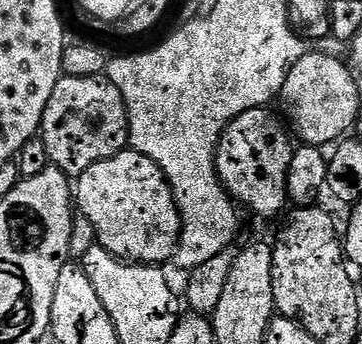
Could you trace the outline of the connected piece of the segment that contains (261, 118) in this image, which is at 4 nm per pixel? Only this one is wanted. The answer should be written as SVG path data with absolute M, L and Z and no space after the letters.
M262 108L243 112L226 128L221 142L217 145L217 174L221 178L221 183L225 185L225 191L234 203L242 207L245 205L257 218L273 218L289 202L287 172L291 168L295 142L286 123L284 121L281 123L271 111L272 109Z

